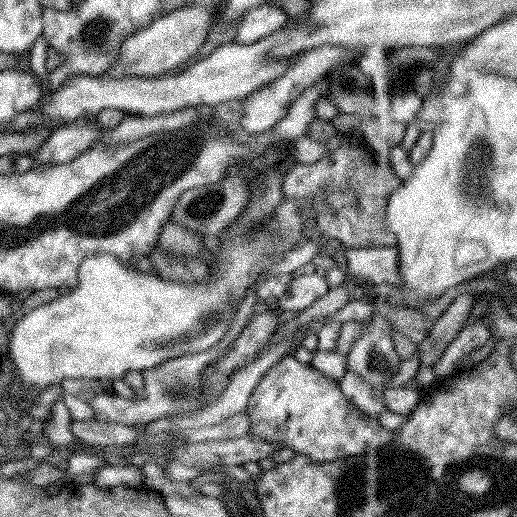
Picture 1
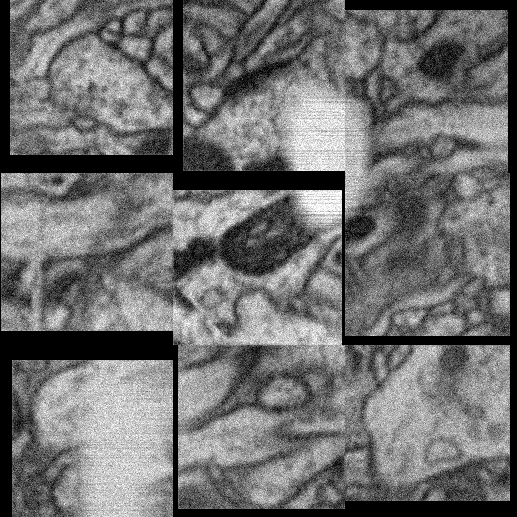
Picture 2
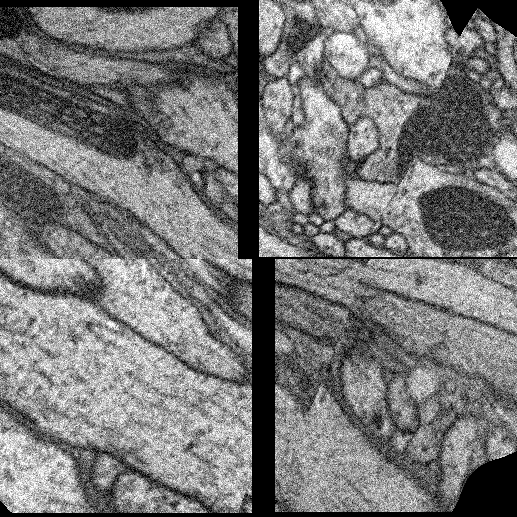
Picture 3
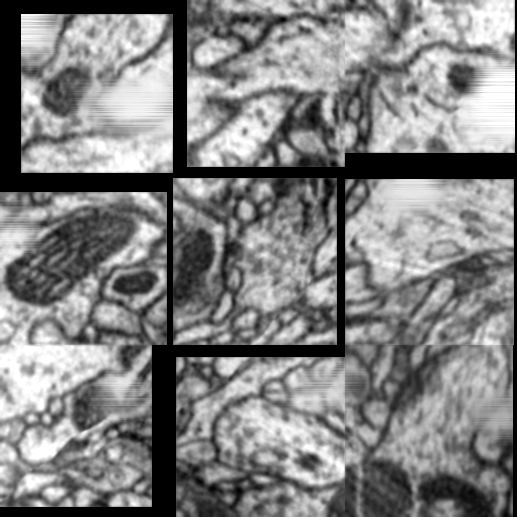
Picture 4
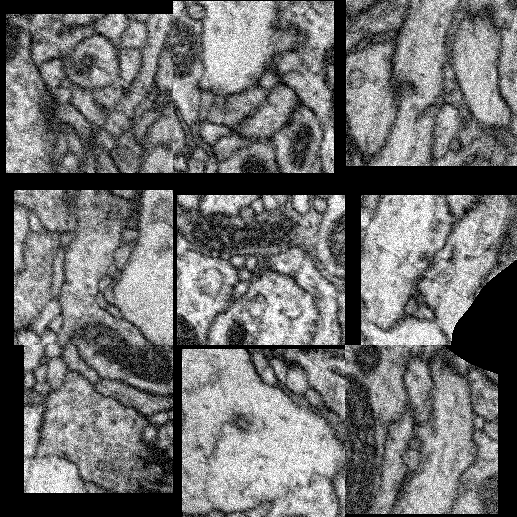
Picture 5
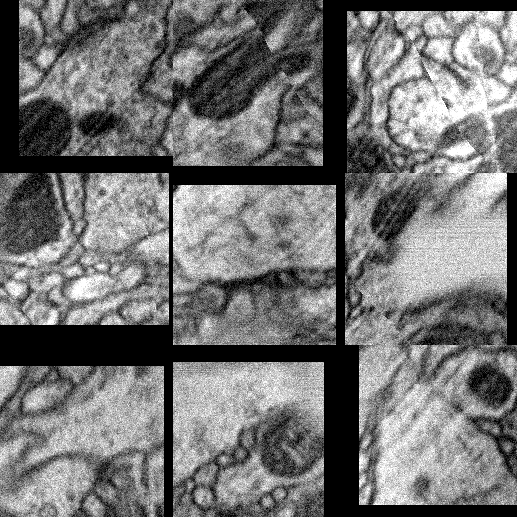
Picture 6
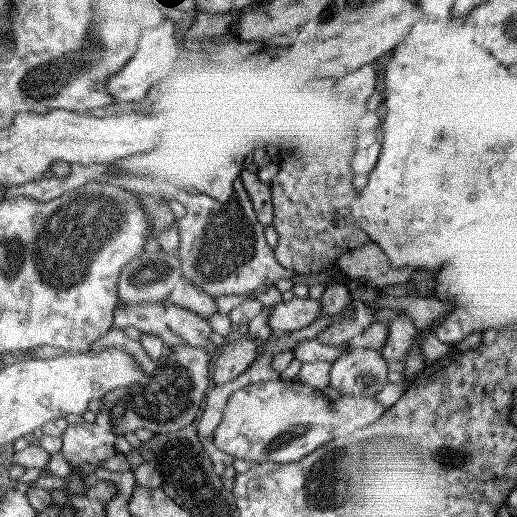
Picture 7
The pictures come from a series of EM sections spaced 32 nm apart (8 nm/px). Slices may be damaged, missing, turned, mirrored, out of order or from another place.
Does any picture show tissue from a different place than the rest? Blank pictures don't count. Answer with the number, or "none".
3

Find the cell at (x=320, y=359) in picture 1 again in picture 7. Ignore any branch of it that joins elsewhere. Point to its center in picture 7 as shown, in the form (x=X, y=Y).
(x=315, y=374)

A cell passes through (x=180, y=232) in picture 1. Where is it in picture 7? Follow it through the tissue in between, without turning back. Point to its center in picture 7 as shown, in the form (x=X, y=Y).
(x=151, y=319)

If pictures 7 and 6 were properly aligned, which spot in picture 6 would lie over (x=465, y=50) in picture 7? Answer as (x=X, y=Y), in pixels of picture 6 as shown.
(x=437, y=402)

